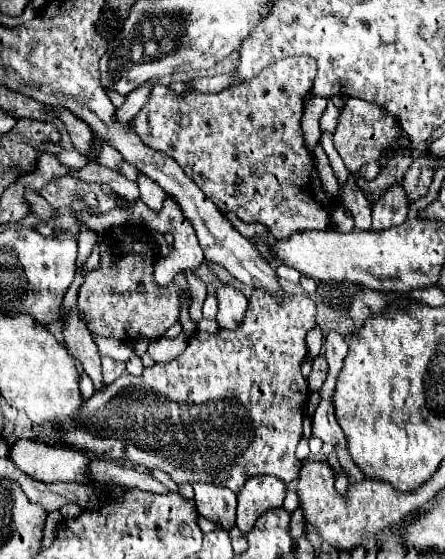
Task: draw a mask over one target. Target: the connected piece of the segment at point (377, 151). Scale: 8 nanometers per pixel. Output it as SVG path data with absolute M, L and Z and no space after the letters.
M350 97L346 105L340 109L338 127L334 133L334 147L350 173L358 173L370 161L380 161L384 151L396 145L398 139L400 139L400 125L388 109L356 97Z

